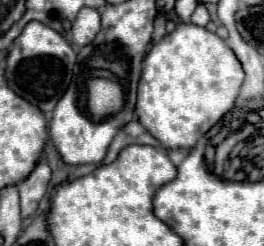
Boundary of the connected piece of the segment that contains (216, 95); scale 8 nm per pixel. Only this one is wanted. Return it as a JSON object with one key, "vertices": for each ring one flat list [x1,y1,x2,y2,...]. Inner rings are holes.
{"vertices":[[181,23,143,59,135,115,165,149,191,149,233,107,243,69,223,39,205,27]]}

